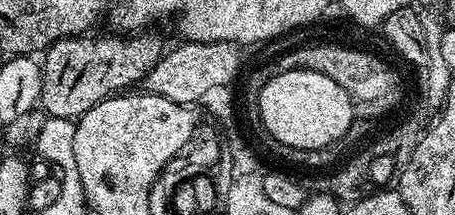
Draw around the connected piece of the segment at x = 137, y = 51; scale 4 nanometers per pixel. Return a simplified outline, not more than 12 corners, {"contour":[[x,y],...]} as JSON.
{"contour":[[154,32],[79,36],[45,51],[40,106],[79,119],[143,81]]}

